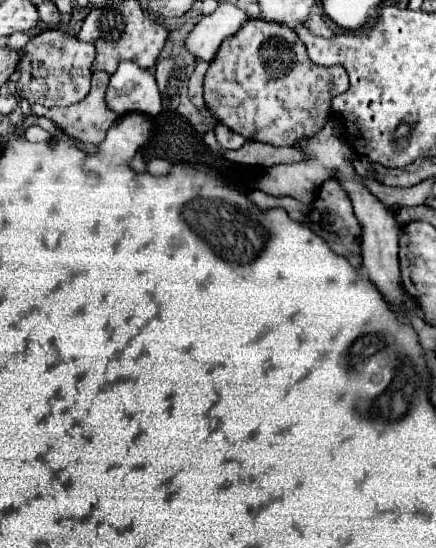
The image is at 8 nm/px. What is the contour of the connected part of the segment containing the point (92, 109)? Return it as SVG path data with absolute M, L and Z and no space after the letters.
M95 71L91 91L81 103L75 103L75 105L69 105L69 107L51 107L51 109L41 107L41 105L31 105L31 113L33 115L45 115L45 117L53 119L65 133L69 133L71 137L77 137L83 143L97 145L97 143L101 143L105 139L107 129L121 117L119 113L111 111L107 107L107 103L105 103L105 91L107 91L107 85L109 85L109 77L111 75L107 71Z

